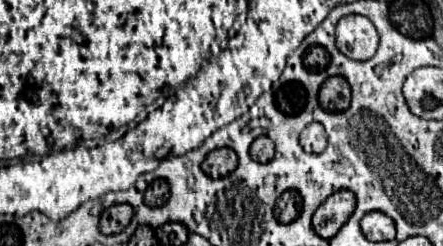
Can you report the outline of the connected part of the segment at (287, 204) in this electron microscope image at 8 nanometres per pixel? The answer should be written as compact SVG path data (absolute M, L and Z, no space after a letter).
M285 191L277 205L275 205L275 217L281 221L281 223L289 223L293 221L297 215L299 215L299 209L301 209L301 199L295 191Z

